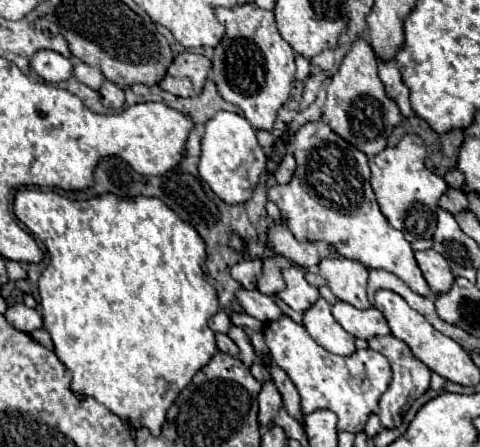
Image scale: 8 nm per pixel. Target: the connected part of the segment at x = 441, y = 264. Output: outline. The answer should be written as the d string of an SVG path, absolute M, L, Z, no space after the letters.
M424 250L424 252L416 252L416 262L428 282L428 286L432 288L432 292L438 294L446 294L452 288L454 276L450 272L448 262L434 250Z

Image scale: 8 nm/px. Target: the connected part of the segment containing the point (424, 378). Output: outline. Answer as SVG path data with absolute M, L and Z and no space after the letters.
M392 334L376 336L376 338L368 340L368 344L370 344L372 350L378 350L380 354L384 354L388 358L390 366L392 366L392 374L394 376L392 376L392 382L390 382L388 390L380 398L380 414L378 416L380 416L382 426L396 428L396 426L402 424L402 416L408 412L410 404L428 390L428 386L430 386L430 368L412 354L408 344L404 344L402 340L394 338Z

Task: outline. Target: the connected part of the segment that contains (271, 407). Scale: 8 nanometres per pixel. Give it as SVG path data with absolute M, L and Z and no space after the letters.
M272 380L262 384L258 404L260 404L260 412L258 412L260 424L272 422L272 418L278 414L280 406L282 406L282 396L280 396L280 392L278 392L278 388L276 388L276 384Z

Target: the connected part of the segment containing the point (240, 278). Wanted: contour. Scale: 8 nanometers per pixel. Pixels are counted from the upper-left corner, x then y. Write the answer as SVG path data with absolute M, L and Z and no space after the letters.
M240 260L232 266L232 278L246 290L256 290L256 280L262 274L262 260Z

